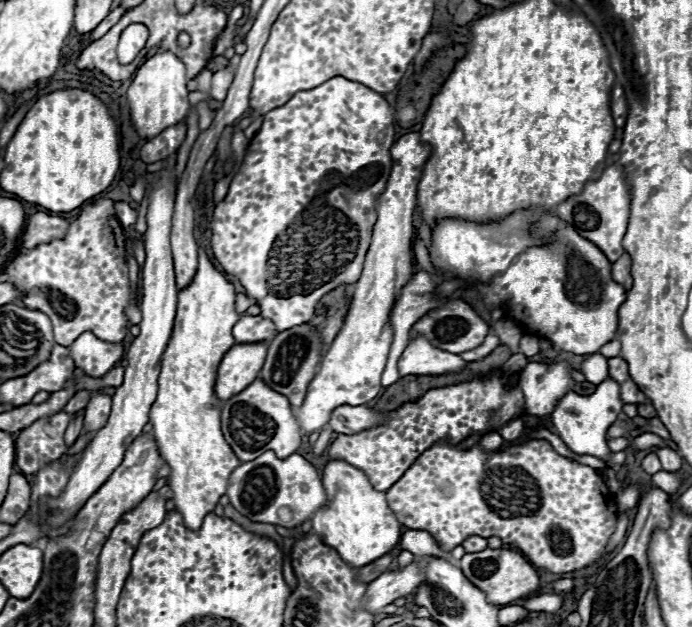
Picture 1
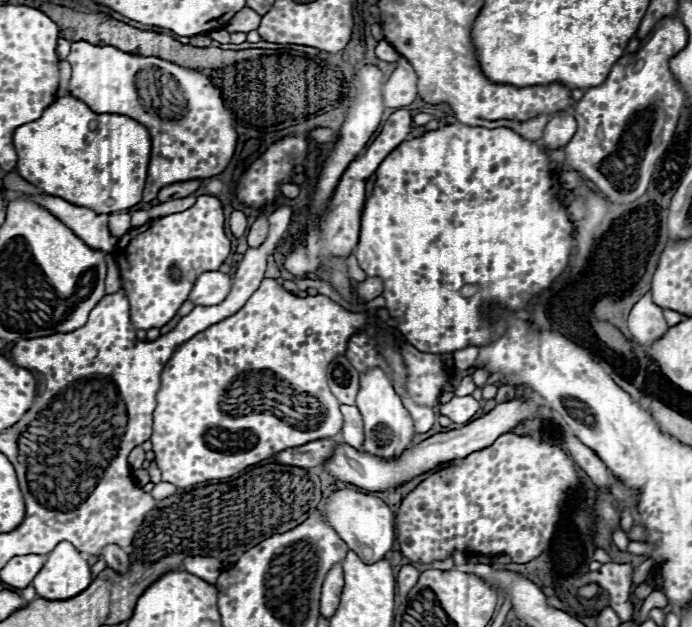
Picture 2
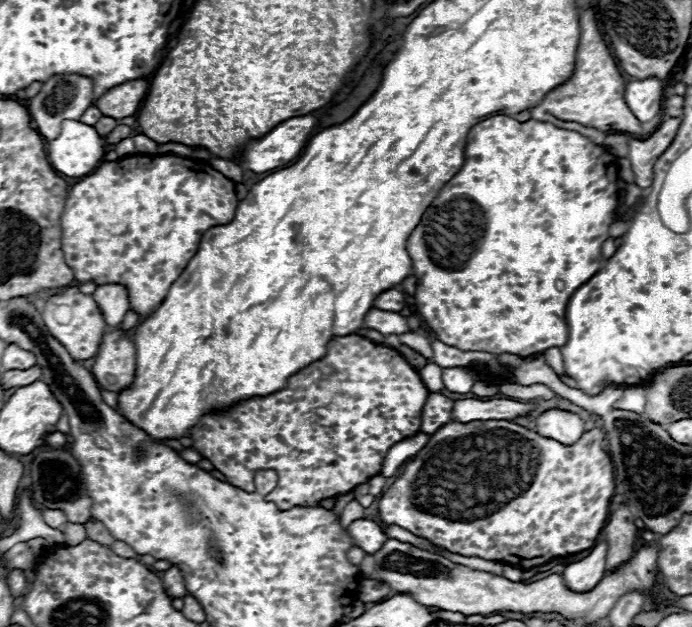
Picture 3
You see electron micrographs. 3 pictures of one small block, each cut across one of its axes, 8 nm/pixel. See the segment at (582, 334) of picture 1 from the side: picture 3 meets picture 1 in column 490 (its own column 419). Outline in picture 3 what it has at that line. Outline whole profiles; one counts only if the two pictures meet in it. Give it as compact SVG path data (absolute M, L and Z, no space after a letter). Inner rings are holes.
M492 116L476 124L468 132L466 142L466 158L462 170L444 184L440 194L434 198L432 206L424 212L422 222L414 228L408 238L408 254L412 258L412 270L416 276L416 294L414 304L430 324L430 328L438 334L438 338L460 350L476 350L476 352L492 352L492 354L516 354L530 356L544 352L552 346L564 346L568 342L568 324L566 324L566 304L580 284L588 282L602 268L602 242L608 238L610 222L614 220L614 210L618 206L618 158L606 152L602 146L584 138L574 130L556 128L548 122L528 120L518 122L510 116ZM556 280L562 280L566 286L562 290L556 288Z

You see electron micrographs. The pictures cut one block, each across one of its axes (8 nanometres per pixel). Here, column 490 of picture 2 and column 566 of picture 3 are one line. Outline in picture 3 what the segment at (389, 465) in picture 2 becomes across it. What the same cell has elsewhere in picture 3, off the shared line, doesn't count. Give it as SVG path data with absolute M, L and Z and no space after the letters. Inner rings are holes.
M550 408L542 412L536 418L534 430L544 438L554 438L562 444L574 444L586 432L584 422L578 414L568 410L558 410L558 408Z

